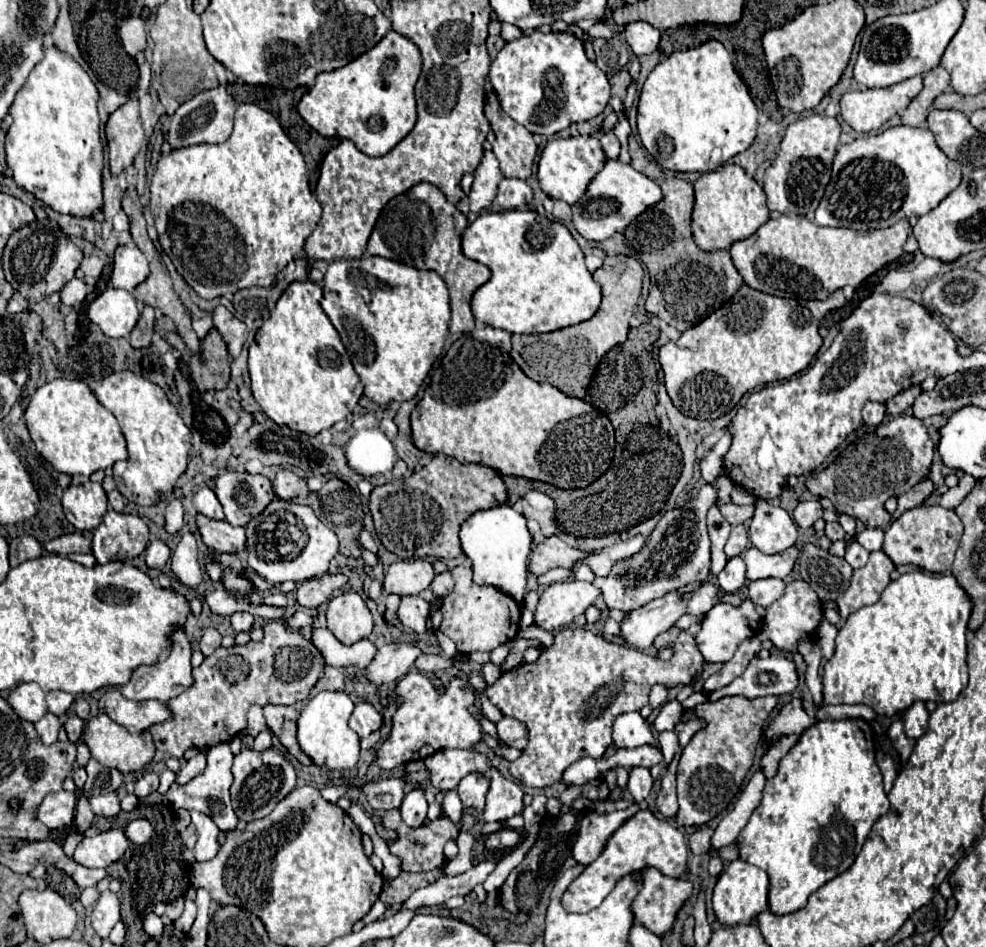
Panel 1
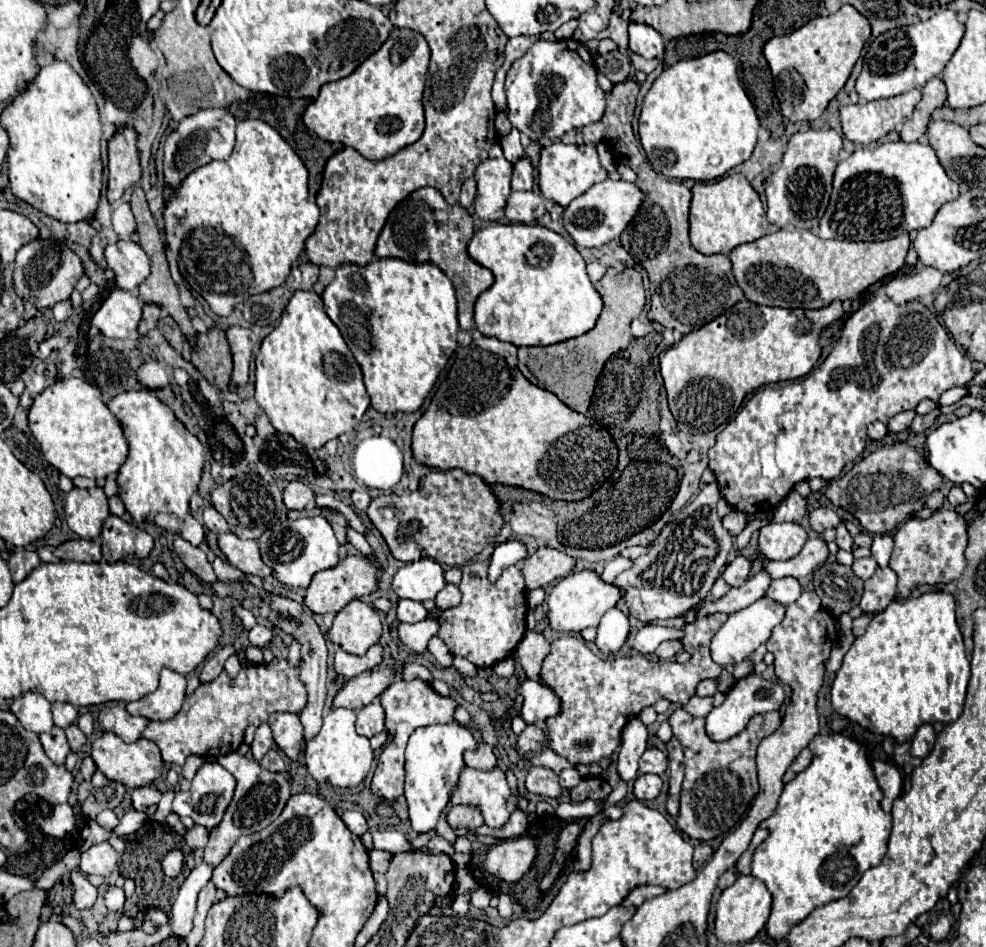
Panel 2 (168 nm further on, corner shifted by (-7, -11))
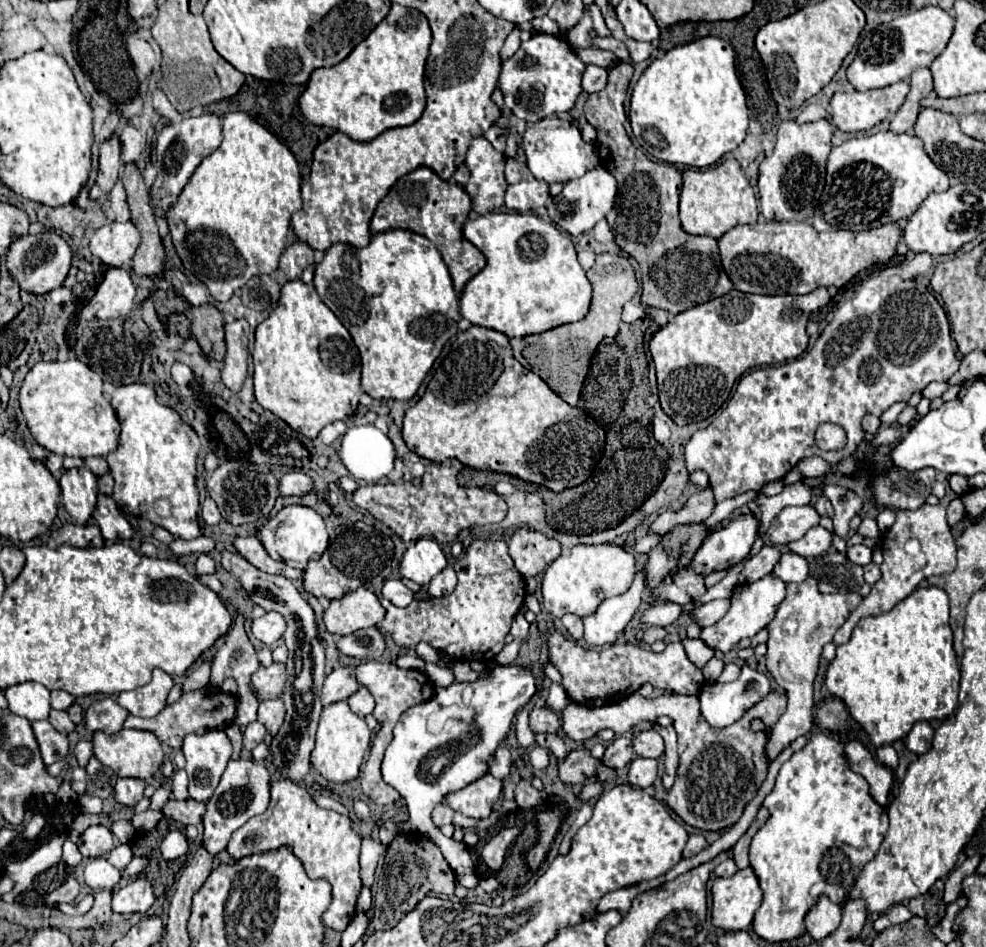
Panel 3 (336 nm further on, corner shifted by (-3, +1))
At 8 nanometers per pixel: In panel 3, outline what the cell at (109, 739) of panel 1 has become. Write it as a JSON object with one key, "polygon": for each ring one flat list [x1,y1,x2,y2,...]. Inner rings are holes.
{"polygon":[[123,728,115,734,95,732,93,734,93,752,101,764,109,766,121,778,149,780,163,764,161,742,157,740,157,736,153,732,143,732,143,730,125,730]]}

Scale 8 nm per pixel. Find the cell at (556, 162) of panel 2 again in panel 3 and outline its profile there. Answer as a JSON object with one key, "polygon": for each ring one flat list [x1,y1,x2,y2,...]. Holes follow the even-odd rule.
{"polygon":[[557,116,543,118,525,130,523,152,525,152,527,166,529,166,531,174,537,180,545,180,547,184,569,182,573,178,579,178,587,170,593,170,595,166,599,166,599,162,601,162,595,152,595,146,583,142,579,128,567,120,557,118]]}

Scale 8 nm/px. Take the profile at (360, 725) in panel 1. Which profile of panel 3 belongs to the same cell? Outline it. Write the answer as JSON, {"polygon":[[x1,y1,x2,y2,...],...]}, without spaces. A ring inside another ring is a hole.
{"polygon":[[359,688,355,694,349,696,347,702,349,702,351,710,357,716,361,716,361,718,365,718,367,714,371,714,373,708,375,708,375,700,373,700,373,696,371,696,371,692,367,688]]}

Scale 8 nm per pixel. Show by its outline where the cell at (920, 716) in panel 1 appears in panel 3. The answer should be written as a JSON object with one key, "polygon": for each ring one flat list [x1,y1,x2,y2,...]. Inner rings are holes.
{"polygon":[[917,722,909,732,909,736,905,738,905,746,915,754,927,752,931,748,931,742,933,742,933,728,929,722]]}

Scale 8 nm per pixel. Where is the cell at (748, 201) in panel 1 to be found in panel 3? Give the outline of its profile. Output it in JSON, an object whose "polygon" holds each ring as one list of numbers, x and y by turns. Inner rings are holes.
{"polygon":[[735,158,723,160,719,166,709,170,689,168,683,172,679,218,685,232,697,236,711,236,719,240,727,230,739,224,755,224,757,216,759,212,757,212,757,200,753,188]]}

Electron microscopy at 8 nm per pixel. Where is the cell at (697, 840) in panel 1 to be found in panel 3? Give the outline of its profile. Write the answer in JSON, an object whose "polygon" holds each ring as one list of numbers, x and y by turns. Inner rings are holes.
{"polygon":[[693,834,693,836,689,836,689,842,687,842,685,850,683,850,683,858,691,858,691,856,699,854,705,846,707,846,707,840,705,840,701,834]]}

